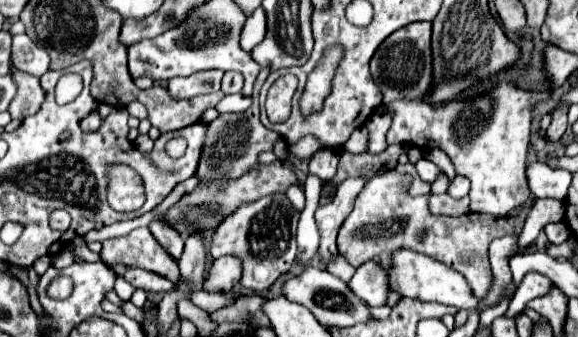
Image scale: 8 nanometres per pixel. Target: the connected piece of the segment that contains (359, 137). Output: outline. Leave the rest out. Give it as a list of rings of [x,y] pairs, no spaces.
[[[363,126],[357,128],[349,137],[349,141],[347,141],[345,149],[347,149],[347,151],[351,151],[351,153],[361,153],[361,151],[365,151],[367,141],[368,131],[366,127]]]

